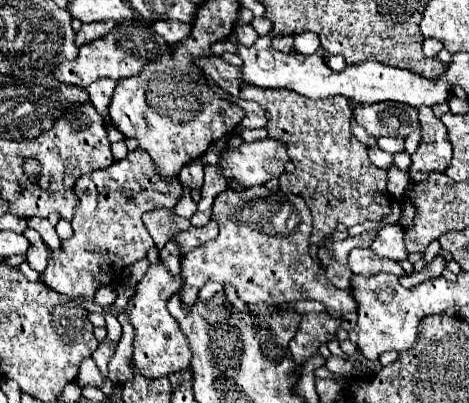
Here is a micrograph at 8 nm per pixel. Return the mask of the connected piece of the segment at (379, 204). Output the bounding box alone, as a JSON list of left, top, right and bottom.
[196,58,390,244]

